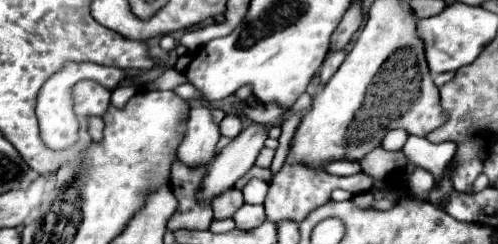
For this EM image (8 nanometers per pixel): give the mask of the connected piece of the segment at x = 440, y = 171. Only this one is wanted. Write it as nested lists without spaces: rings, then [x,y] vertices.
[[[409,135],[407,143],[403,145],[403,151],[409,155],[409,159],[433,175],[435,185],[441,183],[441,177],[445,175],[445,169],[447,169],[449,161],[453,159],[455,149],[457,149],[457,145],[453,145],[453,141],[435,145],[435,143],[429,143],[425,137],[421,139],[415,135]]]

